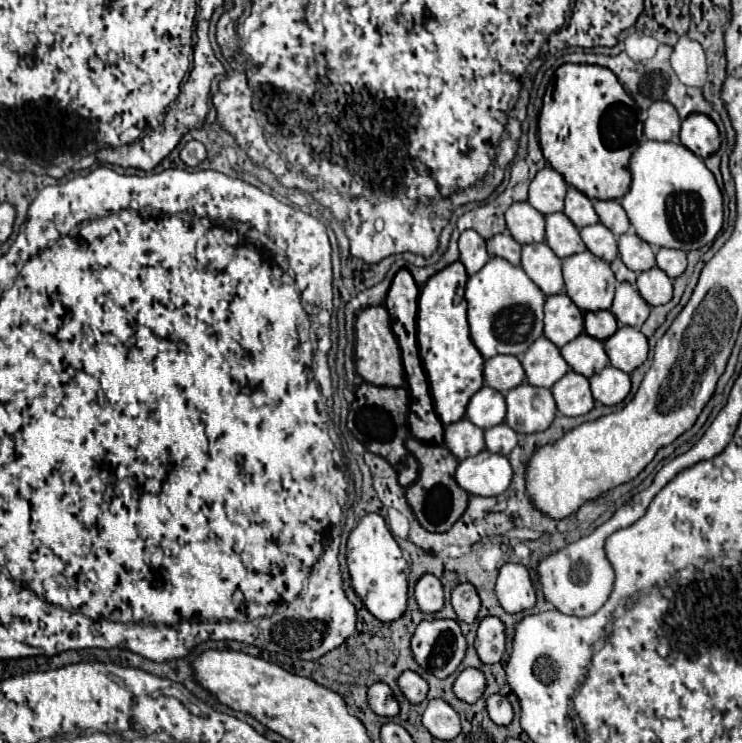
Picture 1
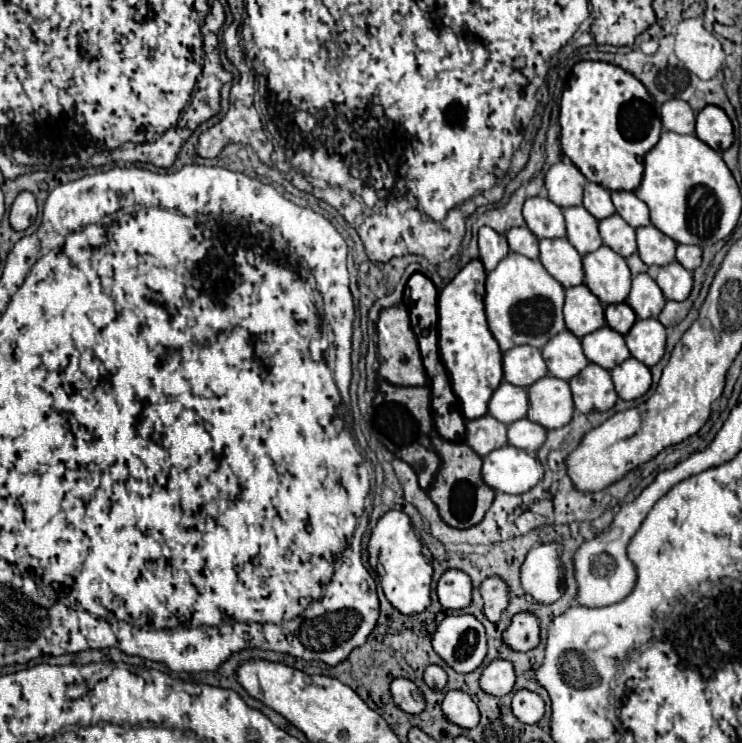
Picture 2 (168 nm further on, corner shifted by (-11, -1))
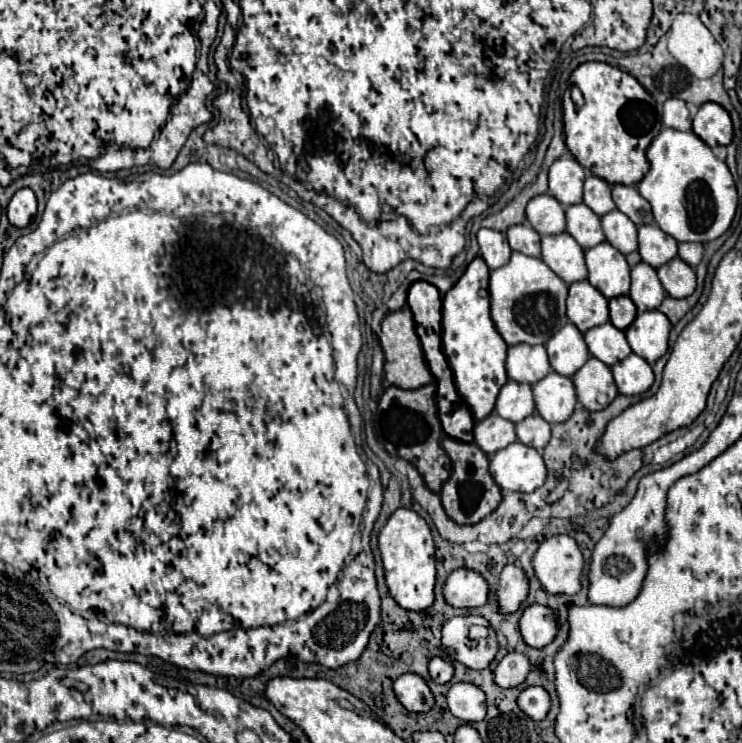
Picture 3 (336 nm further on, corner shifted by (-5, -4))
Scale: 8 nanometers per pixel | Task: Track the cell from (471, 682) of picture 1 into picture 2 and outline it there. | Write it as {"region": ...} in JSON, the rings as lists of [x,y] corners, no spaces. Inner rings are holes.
{"region":[[[494,660],[484,668],[484,674],[480,678],[480,686],[484,692],[492,696],[506,696],[512,692],[516,682],[514,664],[510,660]]]}

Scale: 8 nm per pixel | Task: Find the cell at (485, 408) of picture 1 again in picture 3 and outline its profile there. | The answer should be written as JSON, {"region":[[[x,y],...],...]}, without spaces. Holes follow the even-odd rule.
{"region":[[[508,381],[498,393],[494,411],[512,423],[518,423],[524,417],[532,415],[534,413],[534,397],[532,397],[530,385]]]}

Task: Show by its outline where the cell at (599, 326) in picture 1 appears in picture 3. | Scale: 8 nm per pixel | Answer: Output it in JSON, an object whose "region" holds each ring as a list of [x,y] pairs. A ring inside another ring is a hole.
{"region":[[[626,295],[618,297],[618,299],[610,299],[610,323],[616,329],[626,329],[634,319],[636,319],[636,307],[634,303],[630,303],[630,299]]]}

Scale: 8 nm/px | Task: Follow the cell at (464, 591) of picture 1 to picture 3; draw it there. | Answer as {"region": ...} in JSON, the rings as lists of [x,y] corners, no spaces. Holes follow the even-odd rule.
{"region":[[[506,565],[500,573],[498,589],[496,589],[496,603],[498,603],[498,613],[508,615],[514,613],[520,603],[528,595],[528,581],[522,573],[520,567]]]}

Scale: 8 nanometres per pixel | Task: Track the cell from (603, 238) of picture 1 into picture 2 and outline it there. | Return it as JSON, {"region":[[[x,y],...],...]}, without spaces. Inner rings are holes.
{"region":[[[612,214],[600,222],[600,236],[606,246],[624,258],[636,252],[636,230],[620,214]]]}

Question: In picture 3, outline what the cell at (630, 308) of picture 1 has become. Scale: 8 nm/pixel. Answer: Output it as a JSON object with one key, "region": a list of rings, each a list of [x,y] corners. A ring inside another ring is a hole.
{"region":[[[638,263],[638,267],[632,269],[632,285],[628,297],[634,301],[638,313],[658,309],[664,301],[666,293],[660,291],[660,279],[656,275],[656,269],[652,269],[646,263]]]}

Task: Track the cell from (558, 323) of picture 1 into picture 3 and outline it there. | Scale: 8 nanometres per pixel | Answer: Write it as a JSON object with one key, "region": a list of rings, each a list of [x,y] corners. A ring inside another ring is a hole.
{"region":[[[586,281],[570,285],[566,299],[566,315],[580,333],[586,333],[588,329],[610,321],[606,297],[598,289],[590,287],[590,283]]]}

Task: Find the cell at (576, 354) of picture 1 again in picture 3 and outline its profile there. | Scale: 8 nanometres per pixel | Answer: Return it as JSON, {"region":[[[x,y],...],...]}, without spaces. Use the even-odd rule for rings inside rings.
{"region":[[[612,323],[592,327],[590,331],[584,333],[584,341],[588,345],[590,355],[600,359],[608,367],[626,359],[632,353],[626,343],[624,331],[618,331]]]}

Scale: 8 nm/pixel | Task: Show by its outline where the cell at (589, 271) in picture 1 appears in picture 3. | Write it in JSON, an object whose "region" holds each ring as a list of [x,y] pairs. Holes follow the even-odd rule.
{"region":[[[600,243],[586,251],[588,281],[606,297],[628,295],[630,289],[630,267],[624,255],[610,243]]]}

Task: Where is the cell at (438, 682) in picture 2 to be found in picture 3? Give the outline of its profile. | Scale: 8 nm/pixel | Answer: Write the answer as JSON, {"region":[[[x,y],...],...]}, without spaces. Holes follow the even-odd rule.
{"region":[[[434,657],[428,665],[428,671],[430,671],[430,679],[438,685],[444,685],[452,679],[452,665],[448,661],[444,661],[442,657]]]}

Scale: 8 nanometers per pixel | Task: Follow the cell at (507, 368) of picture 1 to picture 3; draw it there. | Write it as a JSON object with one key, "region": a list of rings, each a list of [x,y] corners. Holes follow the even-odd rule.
{"region":[[[526,343],[508,347],[506,357],[508,379],[516,383],[534,385],[550,373],[550,363],[544,347],[530,347]]]}

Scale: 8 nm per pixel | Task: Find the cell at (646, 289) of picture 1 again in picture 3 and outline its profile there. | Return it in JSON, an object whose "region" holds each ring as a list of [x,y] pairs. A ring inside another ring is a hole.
{"region":[[[674,257],[666,267],[658,267],[658,279],[664,287],[664,291],[672,299],[684,299],[696,289],[696,273],[692,267],[686,267],[682,259]]]}

